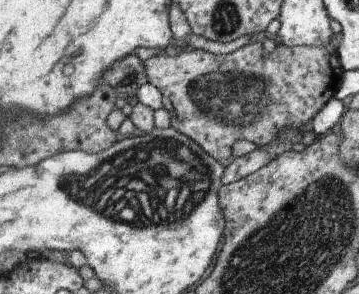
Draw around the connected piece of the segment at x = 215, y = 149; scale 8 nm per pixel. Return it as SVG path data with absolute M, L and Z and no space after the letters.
M259 43L246 44L234 52L222 55L187 48L185 51L175 52L174 56L167 56L167 54L161 51L140 63L143 67L147 83L152 84L161 93L162 108L167 112L169 126L190 138L203 152L206 152L210 157L222 163L232 158L232 153L230 152L232 144L239 139L250 140L251 143L255 143L260 147L267 143L269 144L270 140L278 135L277 131L281 130L283 126L291 126L293 129L303 132L305 126L311 123L316 112L329 99L333 98L333 94L335 94L343 74L342 66L339 64L338 56L336 55L336 48L331 43L323 46L305 45L304 47L293 47L290 49L281 44L276 44L275 50L270 54L265 54Z

